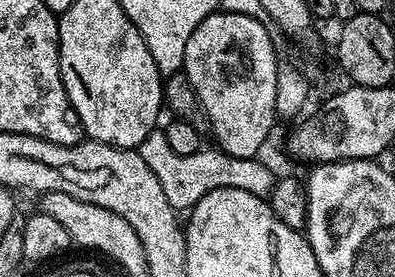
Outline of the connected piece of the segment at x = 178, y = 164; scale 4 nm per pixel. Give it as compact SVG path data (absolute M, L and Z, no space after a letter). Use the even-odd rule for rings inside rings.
M161 129L151 131L145 141L139 143L137 150L145 165L157 174L165 197L176 211L190 210L205 193L217 188L243 189L254 196L269 197L263 191L263 171L270 166L258 158L233 158L215 147L204 147L197 154L179 154L170 148Z

